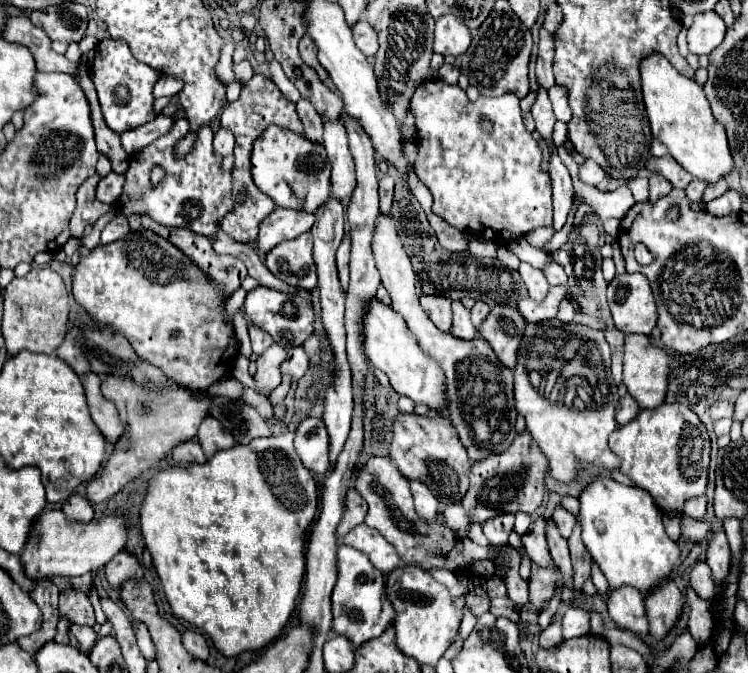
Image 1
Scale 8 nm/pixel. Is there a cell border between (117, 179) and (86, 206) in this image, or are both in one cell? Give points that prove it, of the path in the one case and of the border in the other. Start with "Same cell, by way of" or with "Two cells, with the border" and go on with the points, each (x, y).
Two cells, with the border (100, 177), (96, 189), (97, 198), (101, 202), (107, 204), (116, 203)

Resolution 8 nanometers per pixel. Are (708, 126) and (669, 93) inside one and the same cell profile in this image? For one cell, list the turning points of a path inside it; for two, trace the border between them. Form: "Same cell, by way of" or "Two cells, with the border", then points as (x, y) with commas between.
Same cell, by way of (694, 101)

